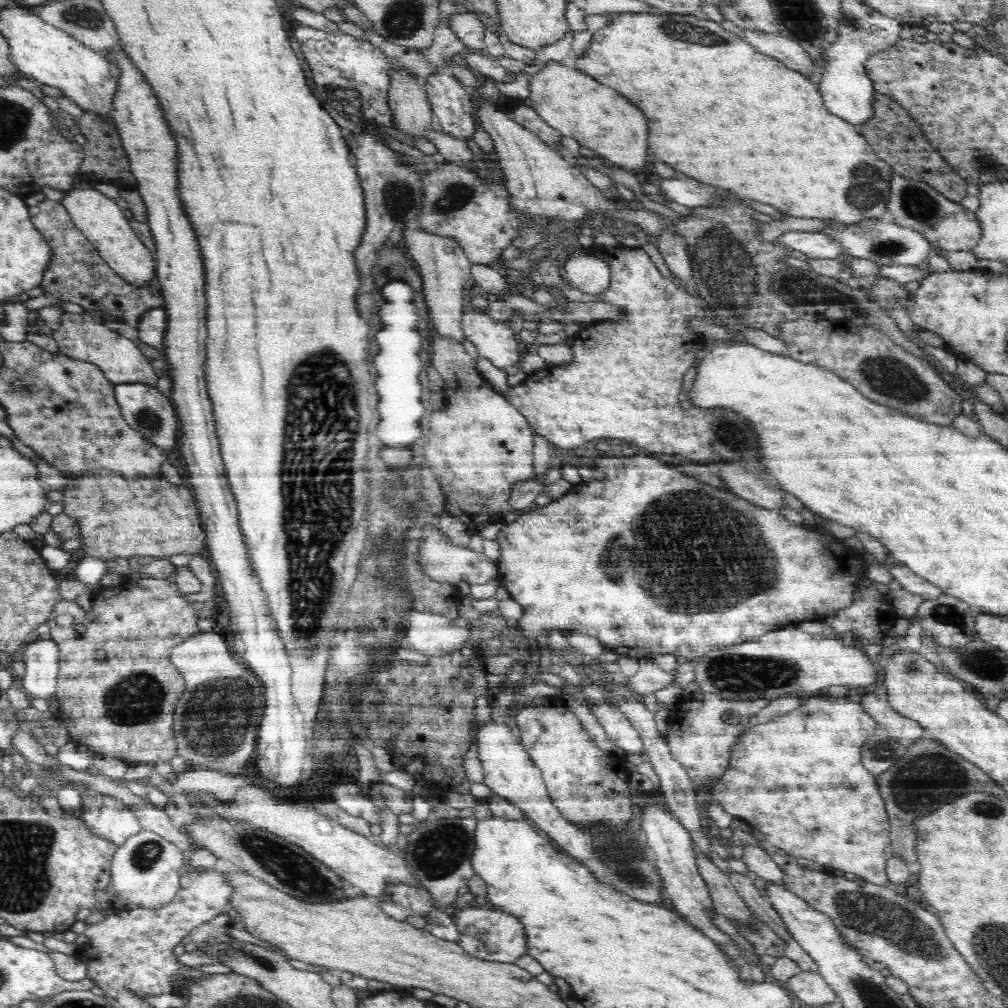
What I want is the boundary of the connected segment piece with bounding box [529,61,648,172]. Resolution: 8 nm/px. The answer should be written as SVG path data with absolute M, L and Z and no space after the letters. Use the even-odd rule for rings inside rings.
M556 61L529 80L531 107L561 135L574 138L589 155L606 158L626 171L642 170L648 162L648 126L644 114L595 77Z

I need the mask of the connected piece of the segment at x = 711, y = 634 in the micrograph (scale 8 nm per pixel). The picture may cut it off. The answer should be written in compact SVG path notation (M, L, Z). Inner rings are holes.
M650 456L604 458L604 460L594 462L594 469L606 472L606 478L582 481L573 485L564 496L554 499L545 507L536 507L533 511L520 515L514 522L503 523L497 534L496 540L500 543L501 548L500 558L496 562L497 578L500 585L504 586L515 602L518 602L524 609L524 614L518 619L517 628L525 638L535 640L540 634L548 636L552 630L559 630L563 635L570 634L570 632L581 632L590 636L598 636L602 628L604 630L606 628L620 630L620 628L628 626L628 630L632 630L632 636L626 636L626 642L616 642L616 644L604 642L606 647L612 648L612 651L619 656L628 656L639 660L648 659L648 656L673 653L677 657L683 656L692 661L708 654L710 650L720 650L724 646L746 642L750 638L760 638L762 634L766 634L766 630L776 630L776 628L789 625L797 626L798 623L806 622L806 620L821 621L824 617L853 604L857 584L865 576L865 562L861 559L860 552L849 548L840 539L834 540L830 534L824 536L822 532L812 534L812 530L794 526L788 520L784 520L784 517L780 518L776 510L768 510L765 507L756 506L752 502L746 502L746 500L738 498L737 495L734 496L729 489L726 489L726 492L716 490L708 484L694 480L694 477L690 478L690 475L684 473L684 468L662 464L660 460L650 458ZM674 612L682 612L682 614L676 614L676 620L670 622L668 618L672 618ZM672 628L674 628L674 636L678 636L678 638L670 640ZM638 646L640 648L652 646L654 652L652 655L650 652L630 652L630 648L638 648Z

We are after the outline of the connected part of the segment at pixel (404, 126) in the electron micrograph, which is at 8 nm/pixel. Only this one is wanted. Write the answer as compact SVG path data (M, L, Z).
M388 68L388 76L392 78L389 88L389 109L398 120L398 126L394 126L398 132L406 136L420 138L430 130L439 127L439 121L433 114L429 98L416 84L413 74L406 70L391 70Z

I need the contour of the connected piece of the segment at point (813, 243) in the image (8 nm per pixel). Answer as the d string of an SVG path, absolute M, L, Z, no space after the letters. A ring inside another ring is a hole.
M787 231L777 239L790 249L799 250L812 258L836 258L844 254L844 249L838 239L826 235L826 232L811 233L802 231Z

